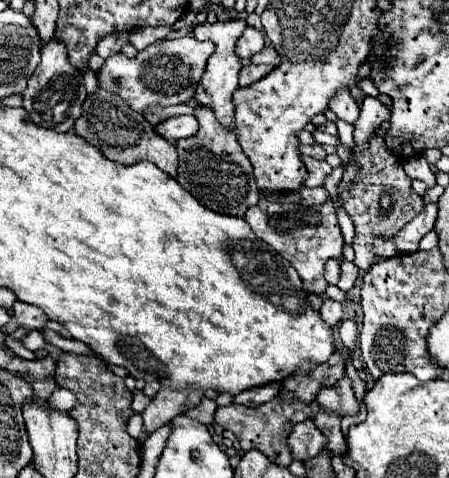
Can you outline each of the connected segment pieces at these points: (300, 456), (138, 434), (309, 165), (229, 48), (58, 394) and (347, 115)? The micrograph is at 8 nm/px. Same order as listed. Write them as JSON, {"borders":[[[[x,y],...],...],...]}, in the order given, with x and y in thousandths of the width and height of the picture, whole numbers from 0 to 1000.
{"borders":[[[[686,877],[686,881],[659,885],[655,902],[646,906],[641,931],[650,939],[655,960],[686,964],[686,960],[695,960],[699,952],[708,952],[722,939],[722,927],[731,927],[726,910],[699,889],[704,885],[695,877]]],[[[294,868],[290,881],[285,881],[285,906],[312,923],[321,914],[321,893],[316,893],[316,872],[312,868]]],[[[673,324],[673,333],[677,333],[677,345],[686,354],[686,370],[682,370],[677,387],[686,387],[686,391],[722,387],[726,370],[735,366],[735,345],[726,337],[704,337],[704,333],[682,328],[682,324]]],[[[508,40],[508,44],[481,44],[481,48],[463,48],[454,44],[450,52],[437,52],[428,65],[428,77],[450,82],[450,86],[472,86],[481,94],[481,107],[472,111],[472,119],[463,123],[463,140],[459,153],[445,165],[445,178],[437,186],[437,211],[445,220],[463,220],[481,232],[486,253],[499,266],[512,266],[521,257],[521,224],[517,224],[517,195],[530,186],[530,153],[539,144],[539,128],[526,115],[526,86],[535,82],[535,73],[548,61],[548,44],[543,40]]],[[[129,814],[129,818],[120,818],[120,822],[111,826],[111,847],[120,847],[125,856],[134,851],[134,856],[156,860],[156,856],[165,856],[165,851],[174,847],[174,835],[169,835],[169,826],[165,826],[160,818],[151,818],[151,814]]],[[[757,190],[744,207],[735,207],[735,228],[753,241],[753,249],[788,262],[797,241],[802,241],[802,228],[793,220],[793,211],[784,207],[780,190]]]]}

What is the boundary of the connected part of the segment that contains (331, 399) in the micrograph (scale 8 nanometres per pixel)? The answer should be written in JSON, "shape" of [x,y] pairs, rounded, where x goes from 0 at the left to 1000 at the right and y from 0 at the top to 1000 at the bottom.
{"shape":[[[766,785],[748,805],[739,810],[717,810],[704,839],[713,843],[717,856],[726,860],[748,860],[757,868],[788,868],[797,864],[797,835],[788,826],[788,814],[784,814],[784,797],[775,785]]]}

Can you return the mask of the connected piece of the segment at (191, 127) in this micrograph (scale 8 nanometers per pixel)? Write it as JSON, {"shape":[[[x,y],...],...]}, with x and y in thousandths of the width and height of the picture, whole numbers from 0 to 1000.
{"shape":[[[392,241],[392,245],[379,245],[361,257],[352,257],[343,266],[343,274],[352,282],[361,282],[365,291],[374,291],[379,299],[392,299],[405,287],[432,282],[441,274],[441,253],[432,241]]]}

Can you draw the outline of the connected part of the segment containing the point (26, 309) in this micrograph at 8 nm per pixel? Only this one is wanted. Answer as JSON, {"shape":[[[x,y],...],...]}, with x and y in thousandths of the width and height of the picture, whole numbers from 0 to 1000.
{"shape":[[[36,630],[27,646],[31,646],[36,672],[58,688],[98,688],[107,676],[107,663],[98,659],[98,651],[89,651],[85,642],[71,642],[62,634]]]}

